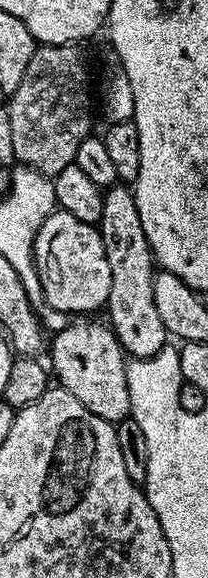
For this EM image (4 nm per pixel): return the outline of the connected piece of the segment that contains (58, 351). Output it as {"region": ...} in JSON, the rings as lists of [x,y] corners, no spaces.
{"region":[[[72,321],[67,327],[55,332],[50,339],[50,367],[59,386],[78,397],[78,401],[82,401],[82,405],[86,405],[90,413],[115,425],[130,415],[130,389],[126,381],[128,363],[111,327],[100,323]]]}

